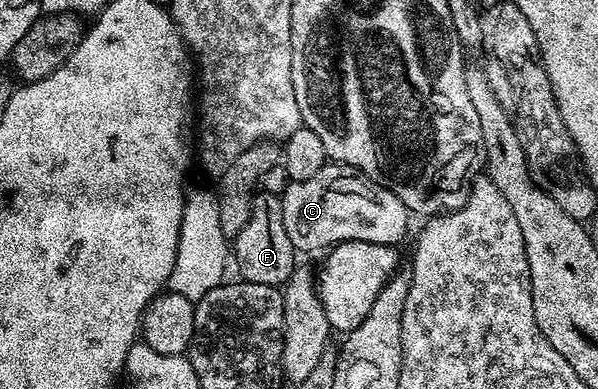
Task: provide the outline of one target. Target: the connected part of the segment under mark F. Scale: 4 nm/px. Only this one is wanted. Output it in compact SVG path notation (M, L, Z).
M254 192L253 206L250 218L239 231L237 237L231 241L231 257L237 261L237 269L244 280L251 283L263 283L264 285L284 286L285 280L293 274L295 262L295 250L291 239L287 239L287 227L283 227L283 211L281 199L276 192Z

